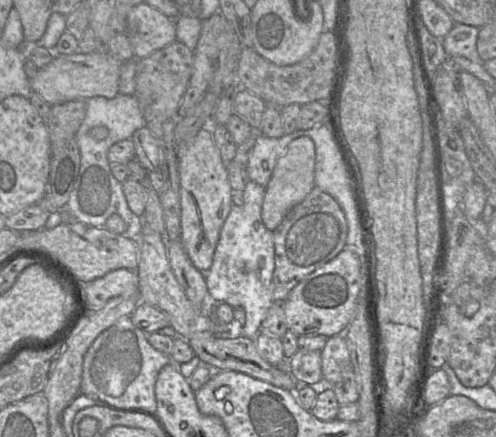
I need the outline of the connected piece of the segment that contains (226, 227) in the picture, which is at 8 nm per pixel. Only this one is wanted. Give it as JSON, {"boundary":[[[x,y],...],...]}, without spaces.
{"boundary":[[[248,182],[243,190],[243,205],[232,205],[221,228],[211,268],[208,271],[201,271],[205,275],[208,292],[213,300],[227,303],[233,308],[242,307],[245,310],[246,321],[243,325],[242,335],[248,338],[255,338],[259,334],[261,323],[274,304],[272,291],[272,276],[275,269],[273,231],[268,230],[262,221],[262,204],[265,191],[266,188],[256,182]]]}

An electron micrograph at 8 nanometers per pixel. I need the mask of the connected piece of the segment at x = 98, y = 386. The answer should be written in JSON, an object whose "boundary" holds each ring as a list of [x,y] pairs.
{"boundary":[[[130,316],[122,317],[114,325],[104,330],[87,350],[83,360],[80,393],[105,403],[119,410],[146,410],[154,413],[157,410],[155,385],[160,370],[171,363],[170,356],[156,350],[148,342],[147,334],[137,328]]]}

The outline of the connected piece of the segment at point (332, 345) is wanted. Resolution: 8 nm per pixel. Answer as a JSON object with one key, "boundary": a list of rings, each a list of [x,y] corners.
{"boundary":[[[329,337],[321,350],[321,369],[323,379],[333,384],[341,380],[343,371],[353,369],[350,353],[343,337]]]}

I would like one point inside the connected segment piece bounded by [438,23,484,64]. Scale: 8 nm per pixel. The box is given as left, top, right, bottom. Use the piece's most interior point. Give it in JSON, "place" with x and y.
{"place":[461,41]}

